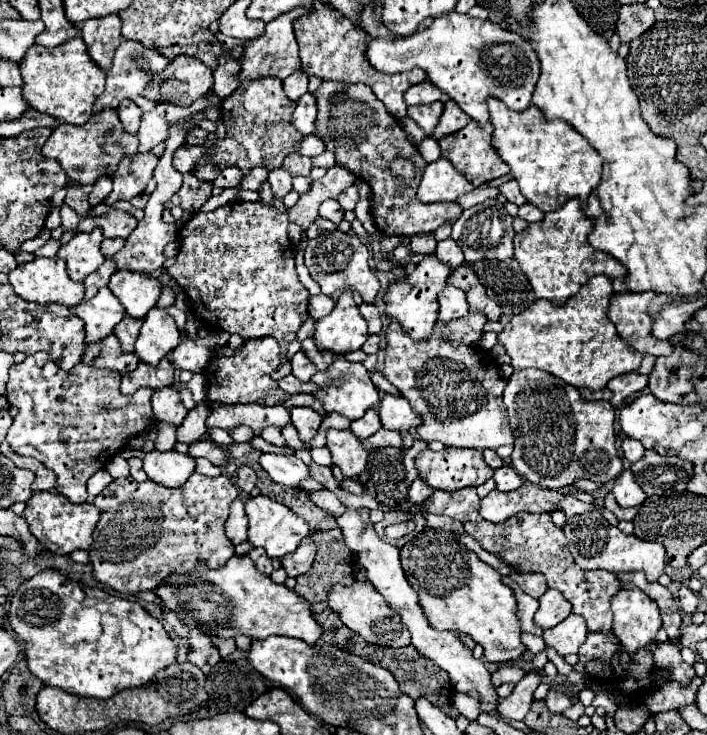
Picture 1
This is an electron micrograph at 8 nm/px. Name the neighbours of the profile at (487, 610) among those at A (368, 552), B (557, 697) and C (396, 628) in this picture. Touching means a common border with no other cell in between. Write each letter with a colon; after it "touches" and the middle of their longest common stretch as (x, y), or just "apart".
A: touches (418, 599)
B: apart
C: apart

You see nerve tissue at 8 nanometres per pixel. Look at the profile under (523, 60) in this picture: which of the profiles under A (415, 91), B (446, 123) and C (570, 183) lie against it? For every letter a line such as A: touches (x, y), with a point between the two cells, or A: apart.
A: touches (439, 88)
B: touches (461, 108)
C: touches (504, 103)

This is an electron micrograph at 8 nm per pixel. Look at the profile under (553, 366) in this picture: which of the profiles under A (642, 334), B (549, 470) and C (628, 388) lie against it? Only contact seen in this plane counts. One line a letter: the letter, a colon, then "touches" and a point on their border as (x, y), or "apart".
A: touches (615, 329)
B: touches (549, 374)
C: touches (621, 374)

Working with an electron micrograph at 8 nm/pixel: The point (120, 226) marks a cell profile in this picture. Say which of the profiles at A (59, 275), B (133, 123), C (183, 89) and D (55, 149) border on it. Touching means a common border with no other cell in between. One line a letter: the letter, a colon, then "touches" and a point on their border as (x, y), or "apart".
A: apart
B: apart
C: apart
D: apart

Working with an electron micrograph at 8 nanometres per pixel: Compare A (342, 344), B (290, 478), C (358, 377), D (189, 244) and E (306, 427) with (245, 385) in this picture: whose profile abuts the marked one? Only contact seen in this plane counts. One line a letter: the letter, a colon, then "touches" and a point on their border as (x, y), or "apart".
A: apart
B: apart
C: touches (321, 403)
D: touches (279, 353)
E: touches (308, 406)

